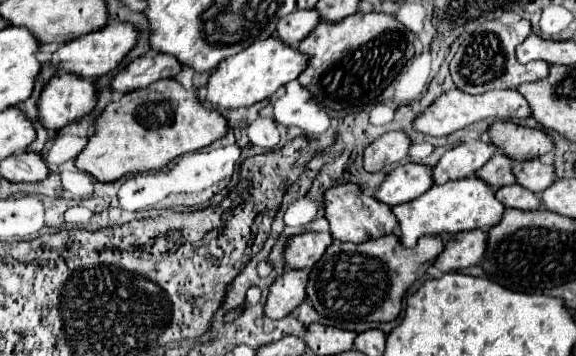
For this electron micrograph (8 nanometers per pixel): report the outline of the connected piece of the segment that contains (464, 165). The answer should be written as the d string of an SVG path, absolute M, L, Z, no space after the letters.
M473 138L467 144L459 144L443 154L439 164L433 168L435 184L443 184L449 180L459 180L473 176L491 156L497 152L495 144Z

